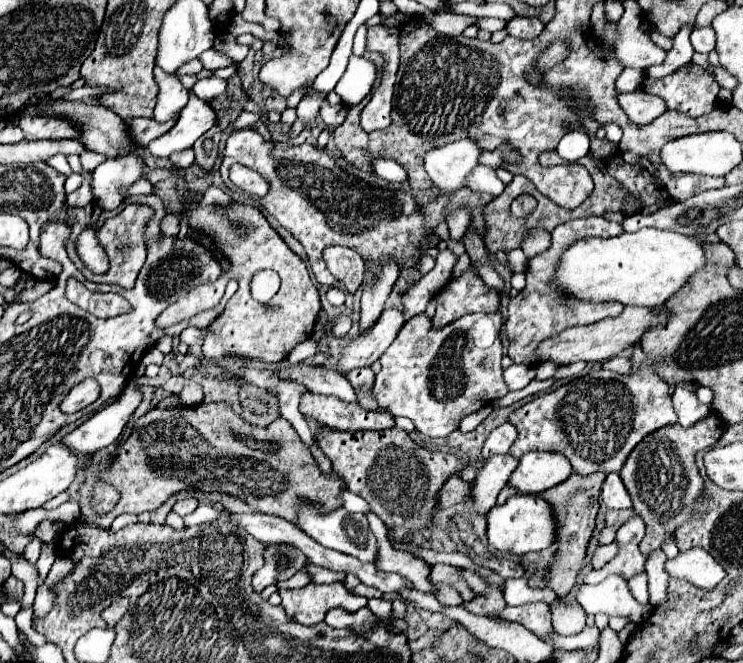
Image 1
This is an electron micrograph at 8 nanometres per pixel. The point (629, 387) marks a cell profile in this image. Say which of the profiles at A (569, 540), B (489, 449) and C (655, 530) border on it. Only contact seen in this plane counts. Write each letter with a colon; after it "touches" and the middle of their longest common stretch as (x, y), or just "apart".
A: touches (590, 473)
B: touches (516, 434)
C: touches (642, 439)

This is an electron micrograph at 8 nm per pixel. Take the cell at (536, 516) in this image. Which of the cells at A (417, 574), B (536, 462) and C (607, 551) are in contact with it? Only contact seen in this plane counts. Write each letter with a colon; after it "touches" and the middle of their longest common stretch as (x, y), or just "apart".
A: apart
B: touches (529, 494)
C: apart

